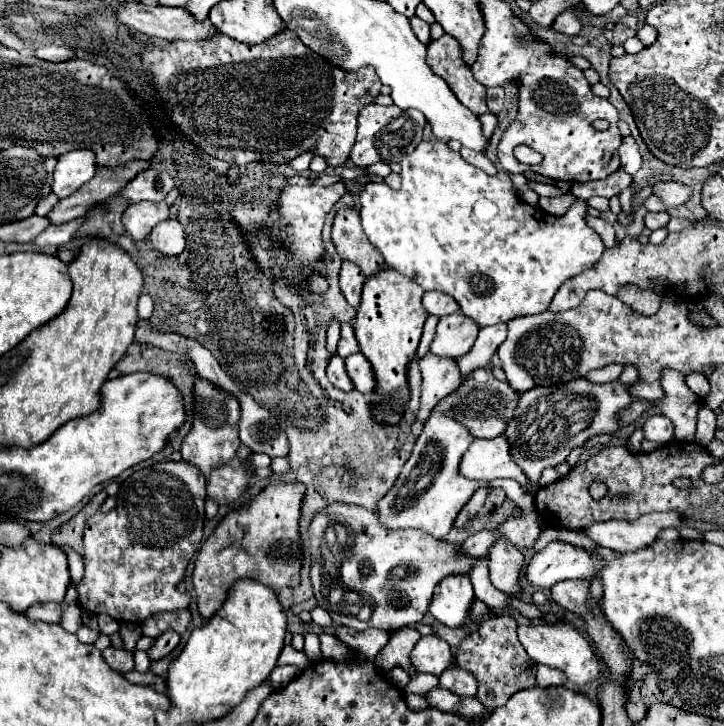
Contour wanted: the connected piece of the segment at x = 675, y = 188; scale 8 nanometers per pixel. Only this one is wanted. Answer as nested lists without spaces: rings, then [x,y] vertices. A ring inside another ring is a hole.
[[[658,182],[654,186],[652,194],[660,198],[660,202],[666,206],[666,210],[670,210],[670,208],[678,208],[678,206],[686,204],[692,196],[692,188],[688,184],[680,184],[680,182]]]

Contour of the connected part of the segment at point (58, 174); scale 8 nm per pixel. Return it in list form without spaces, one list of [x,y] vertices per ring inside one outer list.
[[[72,150],[58,158],[54,168],[52,192],[58,198],[66,198],[80,190],[96,172],[96,154],[92,150]]]

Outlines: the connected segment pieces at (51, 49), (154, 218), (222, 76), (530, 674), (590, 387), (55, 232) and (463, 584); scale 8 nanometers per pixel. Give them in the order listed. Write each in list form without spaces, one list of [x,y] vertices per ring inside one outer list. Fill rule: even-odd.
[[[46,46],[46,48],[36,50],[34,56],[42,58],[42,60],[48,60],[48,62],[64,62],[64,60],[74,58],[76,54],[70,48],[64,48],[64,46]]]
[[[140,202],[140,204],[132,204],[126,208],[126,212],[122,214],[122,224],[124,224],[124,230],[136,242],[140,242],[150,234],[150,230],[156,224],[160,224],[166,218],[168,218],[166,202],[158,202],[158,204]]]
[[[282,30],[276,38],[256,46],[236,42],[226,34],[216,34],[208,42],[158,42],[146,46],[140,52],[140,60],[162,100],[168,126],[208,156],[234,164],[250,164],[254,160],[284,164],[304,152],[312,152],[322,156],[328,166],[338,168],[348,160],[354,146],[360,110],[374,104],[378,96],[378,78],[372,66],[356,72],[340,70],[308,50],[308,46],[302,46],[292,30]]]
[[[496,614],[490,620],[482,622],[470,636],[466,636],[456,650],[456,664],[462,670],[474,674],[474,678],[478,680],[476,698],[488,710],[504,706],[512,694],[536,684],[536,664],[522,648],[516,636],[516,628],[518,624],[510,614]]]
[[[578,378],[556,386],[532,388],[520,394],[516,414],[504,432],[512,450],[512,460],[532,482],[538,482],[546,468],[562,464],[574,448],[582,446],[592,436],[616,434],[622,428],[620,412],[638,400],[640,398],[628,394],[628,384],[622,384],[620,380],[594,384],[586,378]]]
[[[86,216],[84,218],[76,218],[72,222],[64,222],[64,224],[58,224],[58,226],[50,226],[44,234],[40,234],[36,240],[34,240],[34,246],[42,248],[42,246],[62,246],[66,242],[72,240],[74,232],[86,222]]]
[[[452,574],[444,578],[440,586],[436,586],[430,614],[444,626],[458,628],[464,626],[472,600],[474,590],[468,574]]]

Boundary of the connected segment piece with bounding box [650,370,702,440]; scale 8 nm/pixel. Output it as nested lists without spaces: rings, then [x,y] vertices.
[[[664,370],[660,386],[664,386],[664,398],[660,398],[660,402],[650,402],[652,408],[672,420],[678,440],[694,440],[696,414],[702,406],[702,398],[686,386],[684,374],[676,374],[676,370]]]

